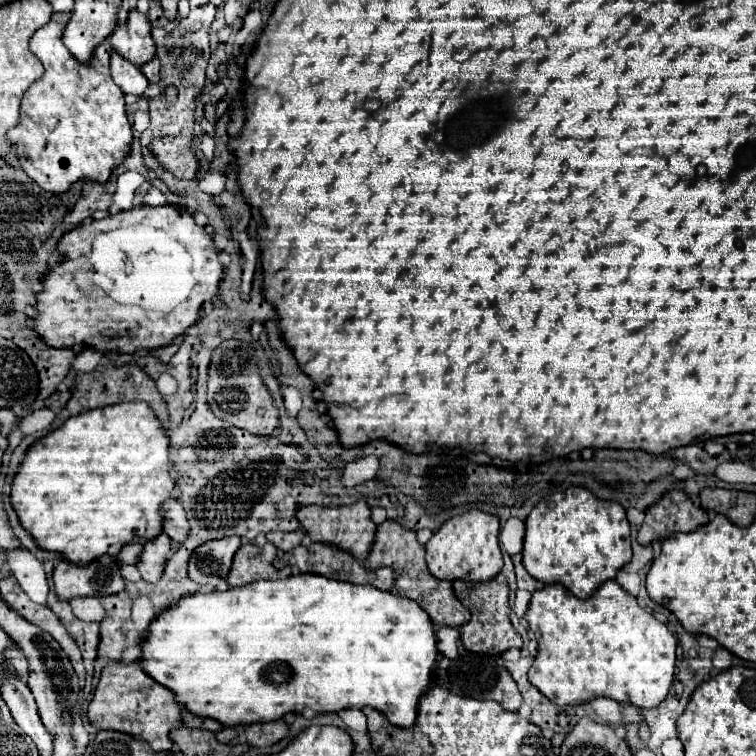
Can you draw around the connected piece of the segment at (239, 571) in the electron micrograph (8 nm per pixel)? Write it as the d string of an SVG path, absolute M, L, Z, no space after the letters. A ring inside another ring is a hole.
M255 543L243 545L233 559L233 567L229 571L227 583L231 587L241 587L259 579L283 577L283 571L273 567L275 557L277 557L277 549L271 543L265 543L263 547Z

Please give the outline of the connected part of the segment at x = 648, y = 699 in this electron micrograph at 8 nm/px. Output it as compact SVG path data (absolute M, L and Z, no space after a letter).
M615 579L605 581L589 599L577 599L561 583L545 585L533 593L525 619L539 643L539 655L529 669L529 681L553 703L577 705L593 697L609 697L635 707L659 707L667 697L675 677L677 639L665 623L647 613Z

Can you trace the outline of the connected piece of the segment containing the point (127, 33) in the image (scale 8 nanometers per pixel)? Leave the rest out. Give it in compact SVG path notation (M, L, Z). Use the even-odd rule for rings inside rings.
M137 9L129 13L125 25L117 27L109 37L107 43L113 51L117 51L123 59L133 63L135 67L145 65L155 57L155 43L151 39L151 25L149 19Z

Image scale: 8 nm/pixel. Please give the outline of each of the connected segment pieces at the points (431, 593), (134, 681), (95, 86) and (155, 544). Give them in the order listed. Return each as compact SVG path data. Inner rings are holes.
M387 519L385 523L381 523L377 527L377 537L373 543L373 549L365 561L367 569L377 569L377 567L393 567L395 571L395 589L397 593L417 601L419 605L423 605L423 609L433 617L435 625L451 625L451 627L459 627L463 623L469 621L471 613L467 607L461 605L461 601L457 599L457 595L453 593L453 587L449 581L445 579L437 579L431 577L427 563L425 563L425 547L417 541L415 531L399 525L397 521Z
M111 661L101 671L101 679L95 689L93 701L89 703L87 715L97 729L115 729L131 733L133 737L149 741L153 751L169 751L173 747L169 731L173 727L183 725L181 705L175 701L175 693L151 679L141 669L139 661Z
M53 13L53 15L51 15L51 21L49 21L47 25L43 25L39 31L35 31L35 35L31 37L29 47L31 47L33 55L41 59L41 63L43 63L43 67L45 67L45 75L43 75L39 81L35 81L35 85L31 85L31 89L23 95L23 103L21 103L21 113L23 113L23 117L21 117L19 125L17 125L15 129L11 129L11 133L9 133L11 141L17 145L17 157L19 157L21 169L23 169L43 191L49 191L49 193L63 193L63 191L69 191L69 187L71 187L75 181L79 181L79 179L91 179L91 181L95 181L95 183L107 183L111 171L113 171L117 165L121 165L121 163L129 157L131 141L133 141L131 123L129 123L127 113L125 113L123 93L121 93L121 89L113 83L113 79L111 79L111 75L109 75L109 51L111 51L111 49L107 49L107 43L105 43L105 45L99 45L99 49L95 49L95 61L91 61L91 65L79 65L79 61L75 61L75 57L71 57L69 49L63 45L63 29L65 29L67 21L69 21L69 13L67 13L67 17L63 17L63 13Z
M161 533L159 537L155 537L153 541L145 543L145 549L139 557L137 569L141 571L141 577L149 583L157 583L165 571L165 563L167 563L167 555L171 549L171 539Z

